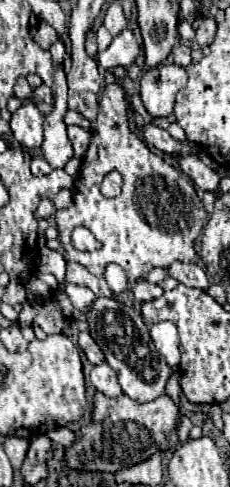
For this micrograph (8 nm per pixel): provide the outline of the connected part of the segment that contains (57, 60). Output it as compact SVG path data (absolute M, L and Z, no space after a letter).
M58 38L50 46L50 54L52 54L52 64L56 68L52 96L50 96L50 88L44 84L40 88L36 88L32 94L34 94L34 102L50 104L54 98L52 112L46 114L46 122L44 122L42 156L48 160L48 164L52 168L64 168L66 162L72 158L72 146L68 142L66 124L64 124L64 114L68 112L68 106L66 106L68 88L66 88L66 74L64 74L64 66L62 66L62 60L66 54L66 46L64 46L62 38Z

